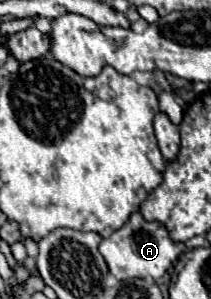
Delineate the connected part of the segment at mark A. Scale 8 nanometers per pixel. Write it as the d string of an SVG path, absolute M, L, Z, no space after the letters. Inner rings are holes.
M135 211L133 217L121 229L117 229L113 235L109 235L107 239L101 241L99 251L105 257L105 261L109 265L109 271L117 279L129 279L129 277L159 279L167 273L167 269L173 265L173 261L185 251L185 245L171 241L167 229L161 223L151 221L147 225L143 215L139 211Z

